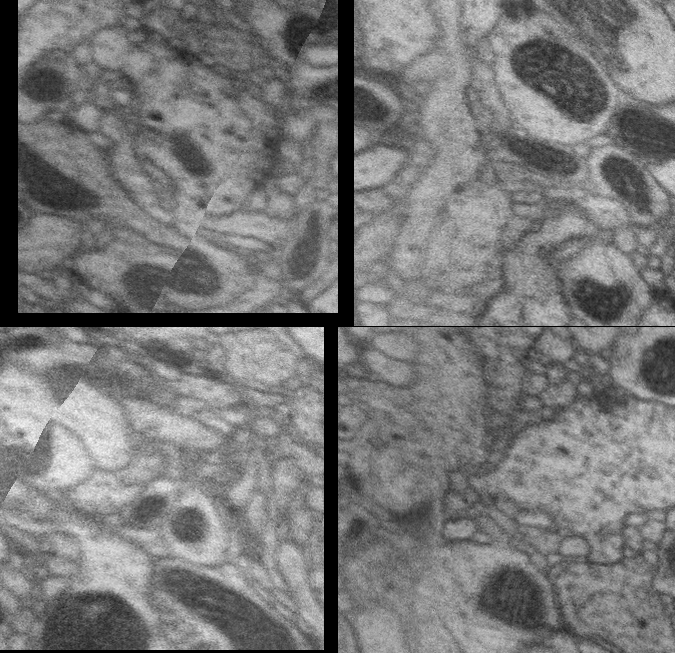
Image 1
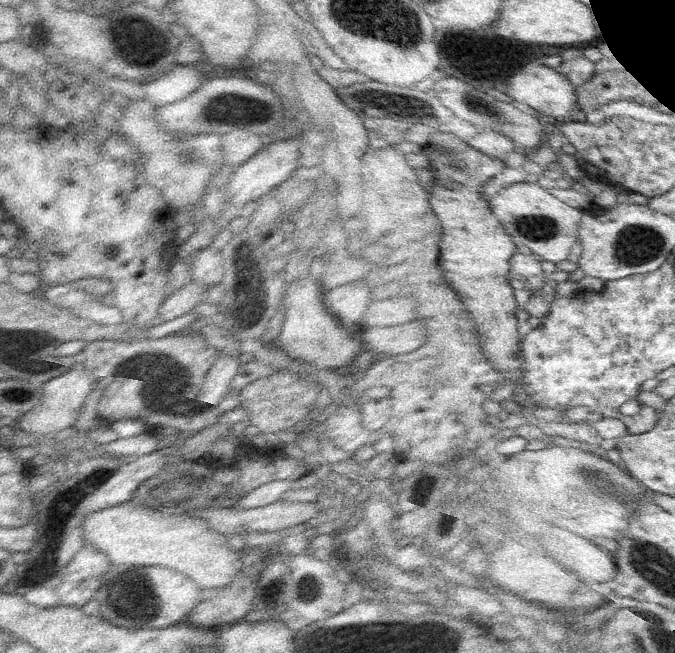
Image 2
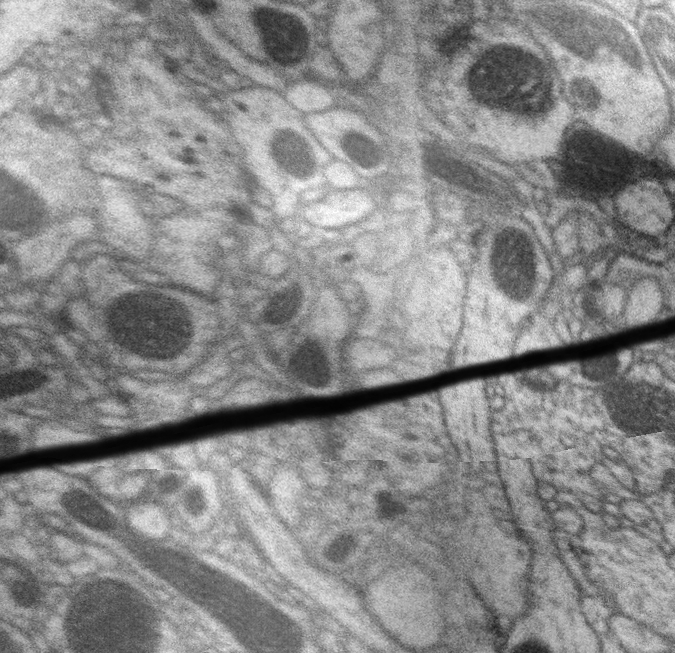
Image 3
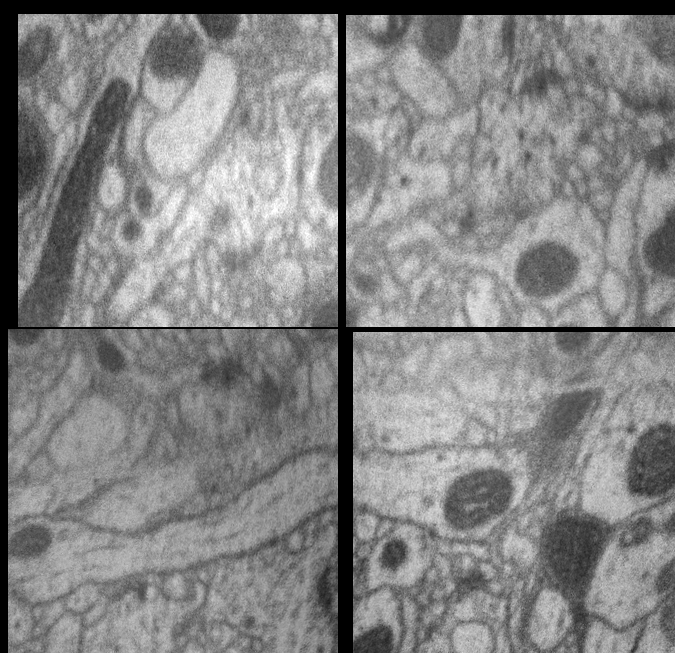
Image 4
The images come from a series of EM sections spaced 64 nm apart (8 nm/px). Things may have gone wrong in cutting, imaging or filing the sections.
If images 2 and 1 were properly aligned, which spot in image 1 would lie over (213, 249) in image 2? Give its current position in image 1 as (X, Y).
(295, 201)

